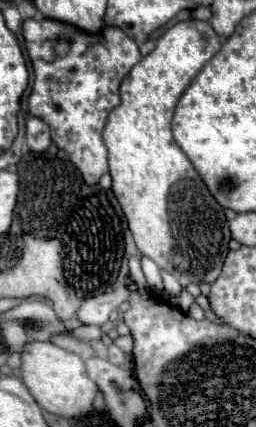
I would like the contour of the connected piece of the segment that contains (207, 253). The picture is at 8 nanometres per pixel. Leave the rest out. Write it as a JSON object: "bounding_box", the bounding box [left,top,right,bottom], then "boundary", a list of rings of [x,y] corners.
{"bounding_box":[102,20,230,286],"boundary":[[[186,20],[168,28],[158,38],[156,48],[130,70],[128,90],[126,90],[126,78],[122,80],[120,86],[122,104],[110,112],[102,134],[104,144],[108,148],[112,190],[126,214],[138,250],[144,256],[152,258],[160,268],[176,276],[182,286],[188,286],[190,282],[212,284],[222,272],[222,262],[228,254],[228,242],[230,242],[230,230],[224,216],[224,208],[208,192],[206,184],[194,170],[192,162],[186,158],[182,148],[172,138],[172,114],[178,98],[188,88],[190,80],[202,70],[202,66],[220,50],[220,46],[222,46],[222,38],[212,30],[210,22],[198,20],[196,26],[194,22]]]}

